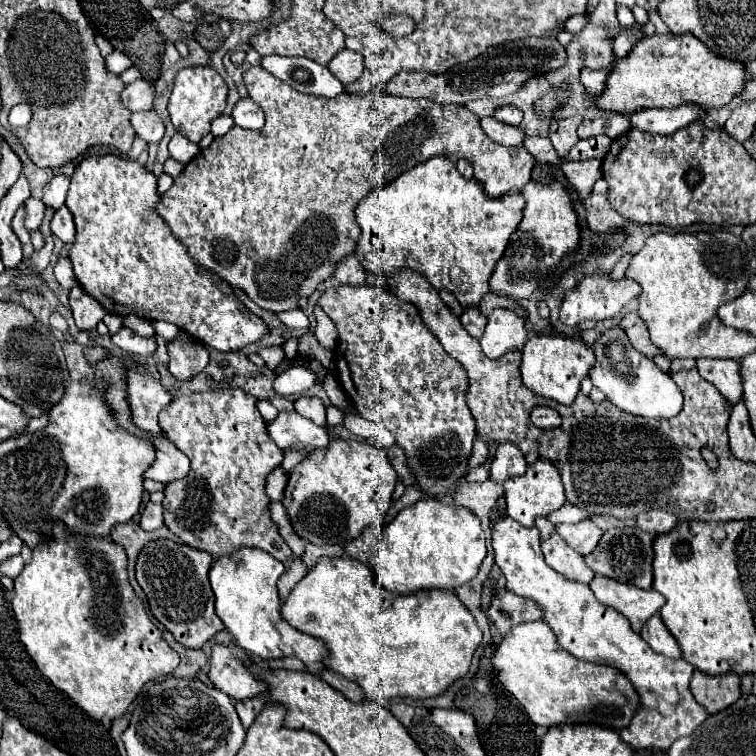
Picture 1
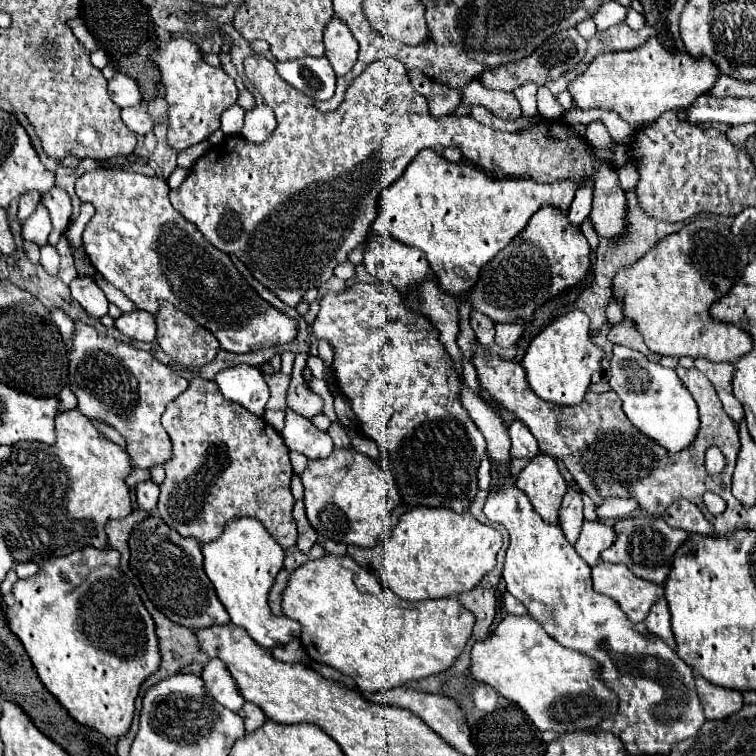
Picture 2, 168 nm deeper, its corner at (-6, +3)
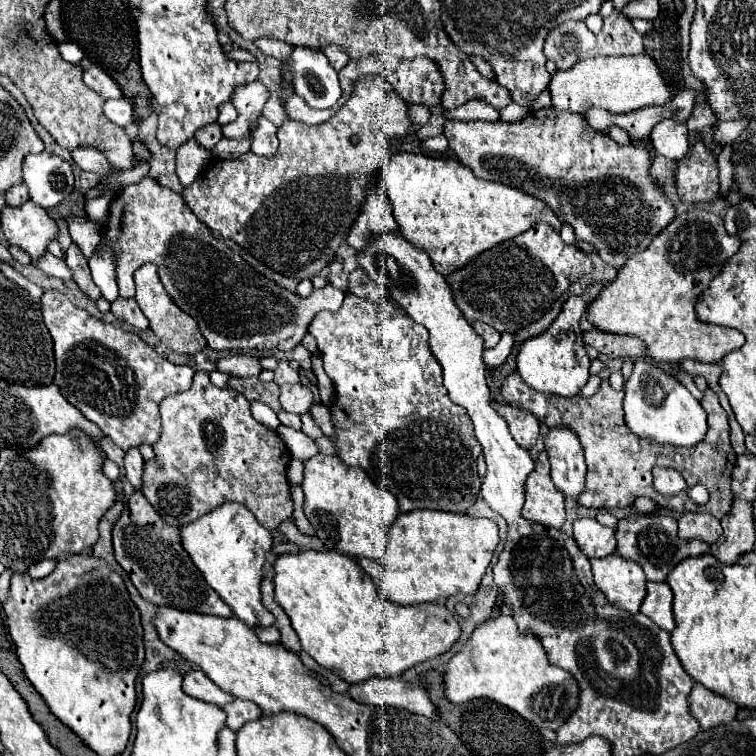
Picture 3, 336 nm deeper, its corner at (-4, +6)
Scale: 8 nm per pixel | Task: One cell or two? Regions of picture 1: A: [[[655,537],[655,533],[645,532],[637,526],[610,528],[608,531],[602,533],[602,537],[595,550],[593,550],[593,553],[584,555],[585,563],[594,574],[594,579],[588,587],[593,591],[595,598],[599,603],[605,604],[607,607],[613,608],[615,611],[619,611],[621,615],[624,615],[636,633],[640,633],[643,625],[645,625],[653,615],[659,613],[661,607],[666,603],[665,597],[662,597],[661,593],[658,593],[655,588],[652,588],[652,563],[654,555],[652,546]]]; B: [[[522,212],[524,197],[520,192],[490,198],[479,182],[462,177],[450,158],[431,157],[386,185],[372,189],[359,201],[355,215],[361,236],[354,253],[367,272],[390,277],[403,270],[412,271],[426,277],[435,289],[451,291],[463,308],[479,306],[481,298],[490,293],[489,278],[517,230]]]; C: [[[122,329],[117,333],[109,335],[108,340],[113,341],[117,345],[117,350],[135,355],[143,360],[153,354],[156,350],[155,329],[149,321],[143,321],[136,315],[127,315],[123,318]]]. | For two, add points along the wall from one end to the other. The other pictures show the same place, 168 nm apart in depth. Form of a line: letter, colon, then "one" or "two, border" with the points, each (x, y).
A: two, border (594, 574), (609, 576), (615, 580), (645, 589), (651, 588)
B: one
C: two, border (124, 327), (126, 325), (142, 336), (152, 335), (154, 337)

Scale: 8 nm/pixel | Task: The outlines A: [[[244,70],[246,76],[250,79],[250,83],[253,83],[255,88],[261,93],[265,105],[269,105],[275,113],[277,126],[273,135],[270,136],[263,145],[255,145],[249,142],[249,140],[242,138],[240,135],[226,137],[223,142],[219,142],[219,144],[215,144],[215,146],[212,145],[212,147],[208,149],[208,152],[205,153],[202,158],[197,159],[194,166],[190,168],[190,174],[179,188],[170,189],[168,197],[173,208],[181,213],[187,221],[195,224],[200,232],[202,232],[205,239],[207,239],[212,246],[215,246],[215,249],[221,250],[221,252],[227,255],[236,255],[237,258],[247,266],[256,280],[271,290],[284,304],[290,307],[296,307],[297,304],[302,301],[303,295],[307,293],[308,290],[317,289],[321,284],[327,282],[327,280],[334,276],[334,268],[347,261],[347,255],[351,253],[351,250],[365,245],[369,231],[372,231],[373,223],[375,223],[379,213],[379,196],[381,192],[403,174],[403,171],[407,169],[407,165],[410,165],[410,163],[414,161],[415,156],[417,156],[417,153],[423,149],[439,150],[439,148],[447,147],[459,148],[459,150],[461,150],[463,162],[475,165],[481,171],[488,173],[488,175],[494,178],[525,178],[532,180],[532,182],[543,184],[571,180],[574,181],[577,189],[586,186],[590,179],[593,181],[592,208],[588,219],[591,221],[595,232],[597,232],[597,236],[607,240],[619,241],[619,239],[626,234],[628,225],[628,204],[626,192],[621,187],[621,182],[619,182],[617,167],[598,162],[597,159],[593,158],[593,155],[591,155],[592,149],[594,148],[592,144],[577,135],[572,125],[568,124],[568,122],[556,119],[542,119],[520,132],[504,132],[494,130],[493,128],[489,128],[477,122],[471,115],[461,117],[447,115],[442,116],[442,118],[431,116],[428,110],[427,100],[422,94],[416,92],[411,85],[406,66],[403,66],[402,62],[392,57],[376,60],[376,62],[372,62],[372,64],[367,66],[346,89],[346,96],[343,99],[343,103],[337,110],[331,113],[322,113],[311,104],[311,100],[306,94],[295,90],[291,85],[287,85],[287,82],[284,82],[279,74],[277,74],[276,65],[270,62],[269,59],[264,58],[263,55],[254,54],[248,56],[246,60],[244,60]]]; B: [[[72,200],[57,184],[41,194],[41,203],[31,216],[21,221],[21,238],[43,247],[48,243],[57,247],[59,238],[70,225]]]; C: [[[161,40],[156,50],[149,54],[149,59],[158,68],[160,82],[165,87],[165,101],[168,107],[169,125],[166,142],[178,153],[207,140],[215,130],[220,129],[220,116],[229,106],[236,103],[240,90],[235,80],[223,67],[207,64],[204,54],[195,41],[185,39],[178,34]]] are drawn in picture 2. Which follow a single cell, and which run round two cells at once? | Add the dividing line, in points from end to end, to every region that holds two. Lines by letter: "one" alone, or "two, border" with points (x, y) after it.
A: one
B: two, border (41, 203), (46, 207), (51, 222), (51, 230), (47, 237), (48, 242)
C: one

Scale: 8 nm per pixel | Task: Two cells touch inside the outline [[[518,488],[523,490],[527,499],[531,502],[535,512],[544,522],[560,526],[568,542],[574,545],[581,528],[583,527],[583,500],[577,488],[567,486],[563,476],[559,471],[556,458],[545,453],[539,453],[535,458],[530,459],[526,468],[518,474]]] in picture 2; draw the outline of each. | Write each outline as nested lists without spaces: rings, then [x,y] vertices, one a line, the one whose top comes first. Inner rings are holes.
[[[539,453],[518,474],[518,488],[523,490],[535,512],[544,522],[558,525],[561,501],[568,489],[556,458]]]
[[[568,486],[561,501],[558,525],[571,545],[574,545],[583,527],[583,505],[579,490]]]

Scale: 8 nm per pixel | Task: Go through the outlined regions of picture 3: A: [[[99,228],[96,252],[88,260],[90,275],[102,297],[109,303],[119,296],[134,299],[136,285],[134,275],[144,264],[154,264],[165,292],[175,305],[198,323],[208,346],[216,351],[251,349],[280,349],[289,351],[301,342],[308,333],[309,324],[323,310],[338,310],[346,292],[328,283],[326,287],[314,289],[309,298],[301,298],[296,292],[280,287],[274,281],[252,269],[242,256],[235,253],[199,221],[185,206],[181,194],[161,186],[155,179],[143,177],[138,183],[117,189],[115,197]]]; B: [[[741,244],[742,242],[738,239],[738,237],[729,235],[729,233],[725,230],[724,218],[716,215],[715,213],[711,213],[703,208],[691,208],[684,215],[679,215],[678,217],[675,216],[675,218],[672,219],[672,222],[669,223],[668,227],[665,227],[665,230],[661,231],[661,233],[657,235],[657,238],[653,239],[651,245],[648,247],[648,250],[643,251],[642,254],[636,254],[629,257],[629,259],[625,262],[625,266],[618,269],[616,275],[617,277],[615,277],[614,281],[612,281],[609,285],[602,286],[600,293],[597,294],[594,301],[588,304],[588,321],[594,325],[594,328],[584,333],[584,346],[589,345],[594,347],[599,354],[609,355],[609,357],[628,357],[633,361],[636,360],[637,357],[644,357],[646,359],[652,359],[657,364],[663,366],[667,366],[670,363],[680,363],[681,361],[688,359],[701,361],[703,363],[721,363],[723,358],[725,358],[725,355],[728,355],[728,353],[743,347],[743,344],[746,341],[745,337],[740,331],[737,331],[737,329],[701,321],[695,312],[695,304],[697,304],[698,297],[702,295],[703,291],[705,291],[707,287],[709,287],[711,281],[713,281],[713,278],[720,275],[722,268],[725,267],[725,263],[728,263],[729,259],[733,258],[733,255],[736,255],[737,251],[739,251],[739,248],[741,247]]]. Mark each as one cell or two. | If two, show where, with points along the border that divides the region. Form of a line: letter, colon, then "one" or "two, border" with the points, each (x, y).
A: two, border (96, 252), (107, 249), (112, 254), (113, 273), (120, 295)
B: two, border (594, 328), (637, 336), (644, 345), (648, 358)

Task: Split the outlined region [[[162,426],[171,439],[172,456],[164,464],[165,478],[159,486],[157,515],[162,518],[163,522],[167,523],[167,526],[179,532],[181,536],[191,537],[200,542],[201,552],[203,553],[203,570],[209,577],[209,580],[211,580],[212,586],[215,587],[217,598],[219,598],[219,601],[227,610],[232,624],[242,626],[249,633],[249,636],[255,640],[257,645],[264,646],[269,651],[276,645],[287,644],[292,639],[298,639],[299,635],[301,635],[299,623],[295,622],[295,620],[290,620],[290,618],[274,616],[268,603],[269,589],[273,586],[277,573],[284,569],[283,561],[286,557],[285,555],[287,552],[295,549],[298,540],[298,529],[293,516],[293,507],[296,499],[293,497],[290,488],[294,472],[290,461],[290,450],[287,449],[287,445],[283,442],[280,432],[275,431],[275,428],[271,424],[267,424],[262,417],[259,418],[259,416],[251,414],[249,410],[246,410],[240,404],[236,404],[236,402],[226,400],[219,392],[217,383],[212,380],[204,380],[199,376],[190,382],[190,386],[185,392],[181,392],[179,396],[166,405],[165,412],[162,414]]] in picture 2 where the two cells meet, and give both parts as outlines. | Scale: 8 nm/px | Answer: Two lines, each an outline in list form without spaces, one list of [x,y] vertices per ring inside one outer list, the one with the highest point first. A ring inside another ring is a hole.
[[[195,377],[189,388],[169,402],[162,414],[162,426],[172,445],[171,459],[164,464],[165,478],[159,489],[157,515],[167,526],[181,536],[191,537],[200,544],[215,541],[223,532],[226,523],[233,518],[252,516],[259,520],[286,552],[294,550],[298,540],[298,529],[293,516],[296,499],[290,488],[293,467],[290,450],[283,442],[280,432],[275,431],[265,419],[249,410],[230,402],[219,392],[217,383]]]
[[[252,516],[233,518],[226,523],[223,532],[215,538],[215,541],[201,544],[201,552],[203,553],[203,570],[211,580],[212,586],[215,587],[217,598],[227,610],[232,624],[242,626],[257,645],[264,646],[269,651],[276,645],[287,644],[292,639],[298,639],[301,635],[299,623],[290,618],[274,616],[270,610],[269,589],[273,586],[277,573],[284,569],[283,561],[287,552],[277,544],[259,520]]]

